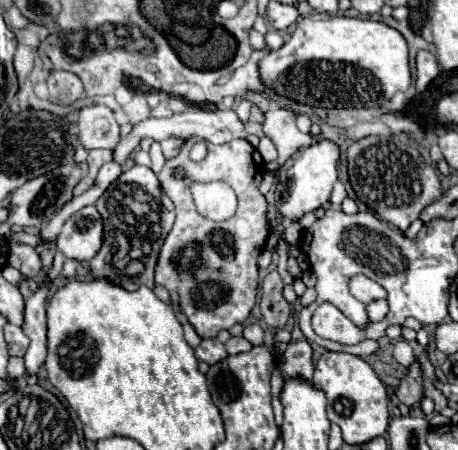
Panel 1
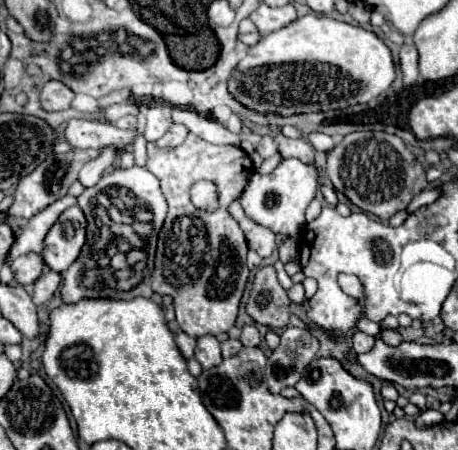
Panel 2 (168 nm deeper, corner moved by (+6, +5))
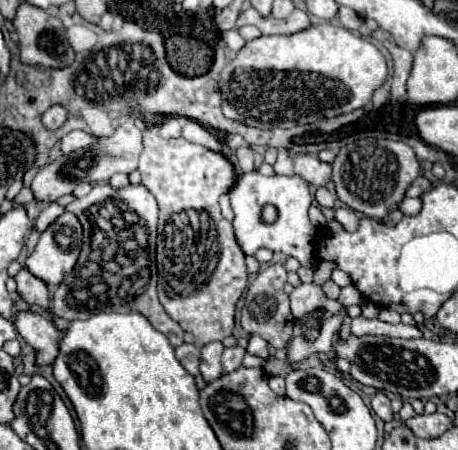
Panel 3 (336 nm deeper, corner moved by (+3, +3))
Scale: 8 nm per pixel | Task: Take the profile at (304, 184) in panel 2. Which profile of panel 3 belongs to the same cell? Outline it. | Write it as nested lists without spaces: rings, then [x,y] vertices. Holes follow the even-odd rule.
[[[258,171],[244,173],[244,177],[230,189],[230,205],[234,211],[234,235],[244,251],[244,255],[254,255],[258,249],[266,247],[274,253],[284,253],[288,257],[294,257],[300,261],[304,267],[312,267],[318,257],[314,255],[314,241],[316,241],[316,227],[308,219],[308,207],[312,203],[312,195],[308,191],[308,183],[298,177],[286,177],[286,175],[274,175],[274,177],[264,177]],[[272,203],[278,211],[278,221],[268,225],[262,221],[260,213],[262,207]]]

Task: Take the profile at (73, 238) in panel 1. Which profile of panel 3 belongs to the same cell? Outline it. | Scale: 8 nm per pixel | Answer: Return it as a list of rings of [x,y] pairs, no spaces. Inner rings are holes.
[[[62,213],[38,239],[34,251],[26,257],[24,265],[26,269],[42,279],[46,285],[60,285],[64,281],[66,275],[72,273],[74,265],[76,265],[76,259],[78,259],[78,253],[80,253],[80,245],[82,245],[82,225],[78,221],[76,215],[72,213]]]

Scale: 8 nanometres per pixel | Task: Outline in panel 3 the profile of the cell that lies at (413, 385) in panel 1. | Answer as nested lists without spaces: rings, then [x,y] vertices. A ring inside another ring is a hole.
[[[376,393],[372,397],[372,411],[382,419],[382,421],[392,421],[392,409],[390,409],[390,399],[384,393]]]

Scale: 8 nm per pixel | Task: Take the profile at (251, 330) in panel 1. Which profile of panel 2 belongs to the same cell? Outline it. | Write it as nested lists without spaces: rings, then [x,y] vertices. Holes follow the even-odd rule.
[[[245,325],[243,333],[241,333],[241,343],[245,347],[257,347],[259,341],[261,341],[261,335],[259,335],[257,327],[255,325]]]

